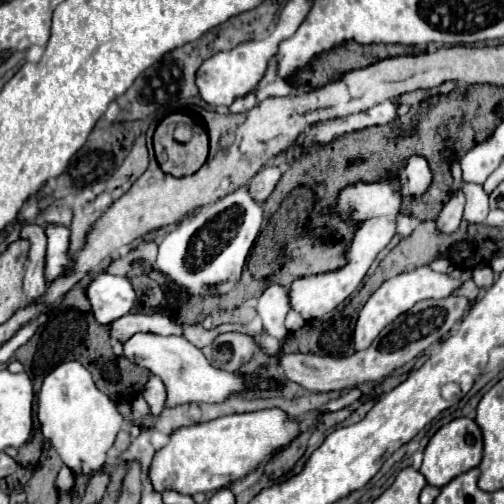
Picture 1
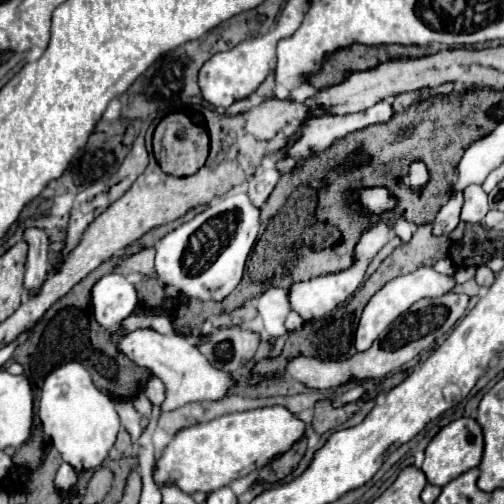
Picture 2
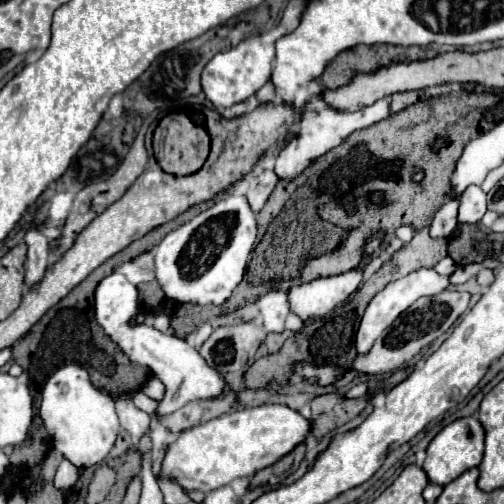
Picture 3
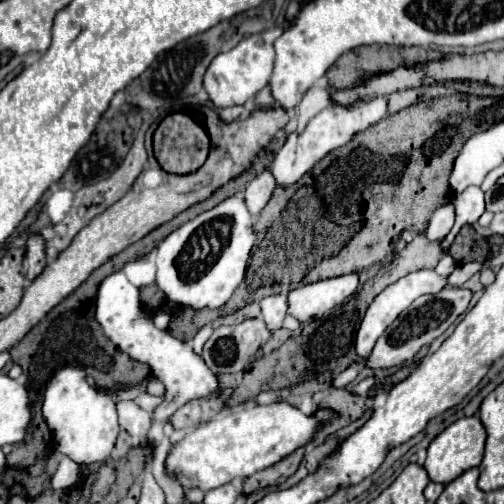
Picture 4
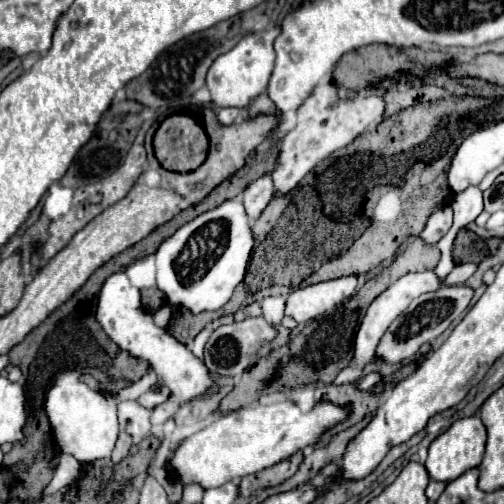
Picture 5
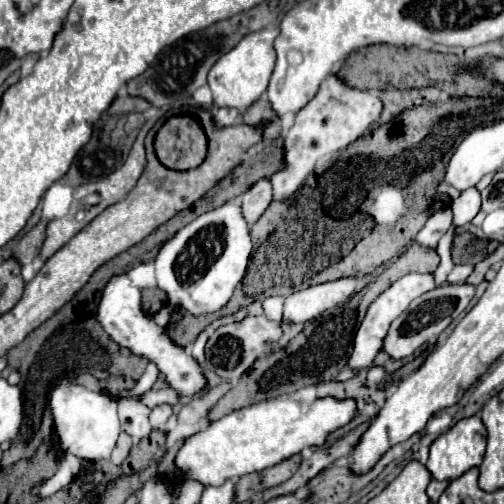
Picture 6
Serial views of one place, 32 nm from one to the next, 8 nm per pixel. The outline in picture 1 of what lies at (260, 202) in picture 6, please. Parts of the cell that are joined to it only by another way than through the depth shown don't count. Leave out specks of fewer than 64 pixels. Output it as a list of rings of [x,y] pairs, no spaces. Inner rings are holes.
[[[266,166],[266,168],[262,168],[262,170],[252,178],[252,182],[248,184],[252,196],[256,196],[256,200],[264,202],[264,200],[272,194],[272,190],[274,190],[274,186],[278,184],[280,176],[282,176],[282,170],[280,170],[278,166]]]

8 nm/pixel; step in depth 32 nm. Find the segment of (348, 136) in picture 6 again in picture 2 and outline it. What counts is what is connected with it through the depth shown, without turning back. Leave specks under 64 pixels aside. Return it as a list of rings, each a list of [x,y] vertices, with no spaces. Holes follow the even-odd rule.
[[[382,100],[380,104],[364,110],[364,112],[358,112],[358,114],[348,114],[348,116],[320,116],[320,118],[312,118],[304,124],[304,130],[302,130],[302,138],[298,138],[288,150],[286,150],[286,158],[282,162],[276,164],[276,168],[280,172],[288,172],[292,170],[298,162],[302,162],[304,158],[316,154],[316,152],[322,152],[326,148],[330,148],[336,140],[344,138],[346,134],[350,132],[356,132],[356,130],[362,130],[366,126],[372,126],[372,124],[382,124],[382,122],[388,122],[390,118],[394,116],[394,108],[390,112],[390,100]]]

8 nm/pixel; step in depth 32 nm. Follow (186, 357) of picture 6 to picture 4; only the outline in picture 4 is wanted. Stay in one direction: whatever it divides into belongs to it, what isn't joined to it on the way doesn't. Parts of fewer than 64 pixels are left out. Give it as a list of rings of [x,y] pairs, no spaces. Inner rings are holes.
[[[114,272],[102,280],[96,292],[96,320],[104,334],[132,360],[148,364],[152,374],[166,386],[164,402],[152,414],[152,429],[157,433],[158,426],[163,428],[166,418],[170,418],[178,408],[194,398],[206,398],[220,390],[218,376],[206,366],[202,356],[198,356],[186,342],[174,338],[170,332],[158,330],[150,318],[140,308],[138,288],[128,282],[122,272]]]

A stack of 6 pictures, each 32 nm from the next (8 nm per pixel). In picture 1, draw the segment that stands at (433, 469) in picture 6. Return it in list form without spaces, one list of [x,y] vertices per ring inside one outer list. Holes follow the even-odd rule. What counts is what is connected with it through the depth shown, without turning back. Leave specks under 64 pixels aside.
[[[456,418],[448,424],[444,424],[428,442],[424,450],[424,460],[422,460],[422,476],[430,486],[442,488],[448,484],[452,478],[456,478],[462,472],[468,472],[470,468],[476,468],[482,460],[482,432],[478,424],[470,418]]]

